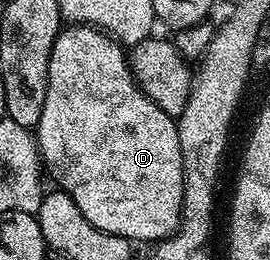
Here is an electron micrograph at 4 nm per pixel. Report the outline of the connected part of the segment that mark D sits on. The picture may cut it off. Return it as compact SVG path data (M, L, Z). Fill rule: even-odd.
M67 24L58 34L52 47L52 55L48 63L47 95L44 98L44 109L41 112L39 123L36 126L38 138L38 154L42 156L42 164L45 172L55 181L57 188L67 193L80 207L84 219L92 223L92 227L100 227L100 231L108 231L112 235L120 235L128 238L131 243L138 241L150 241L157 243L165 237L171 237L182 224L182 188L184 187L184 171L182 170L182 156L180 155L180 139L178 138L178 123L173 117L169 117L152 99L148 99L130 74L128 53L119 42L115 41L109 33L95 29L93 25Z

